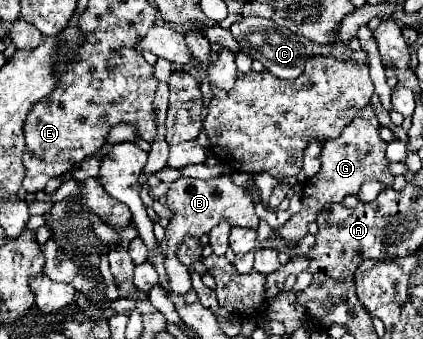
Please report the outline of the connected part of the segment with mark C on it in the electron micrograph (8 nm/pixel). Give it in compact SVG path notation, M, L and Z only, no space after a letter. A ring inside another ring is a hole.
M249 16L243 18L241 22L233 24L233 38L239 42L239 48L249 54L253 60L259 60L267 72L281 80L293 80L303 72L303 66L307 58L311 56L329 56L329 58L339 58L339 60L351 60L351 62L367 62L367 52L363 48L351 50L349 44L345 42L335 42L335 44L317 44L307 38L299 38L299 34L291 34L291 30L283 30L281 26L275 26L275 22Z

